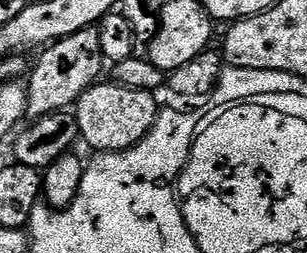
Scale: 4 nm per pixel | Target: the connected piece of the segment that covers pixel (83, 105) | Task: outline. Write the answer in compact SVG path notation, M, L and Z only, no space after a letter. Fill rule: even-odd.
M114 80L97 82L78 99L74 107L83 145L88 145L92 152L111 152L128 150L138 144L148 135L150 128L154 128L156 116L162 109L161 103L156 103L156 97L151 90L126 88Z

